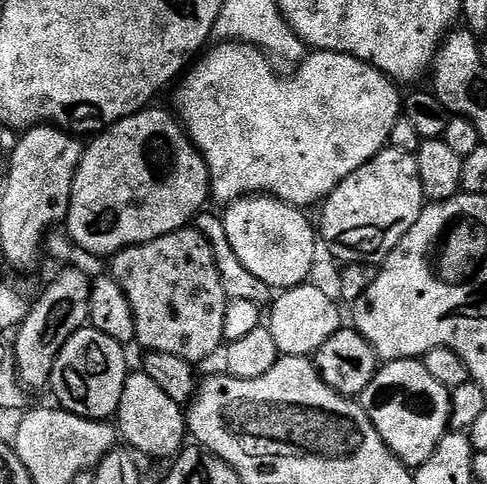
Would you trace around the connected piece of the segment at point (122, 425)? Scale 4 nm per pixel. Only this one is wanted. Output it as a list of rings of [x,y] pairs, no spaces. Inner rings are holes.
[[[135,370],[128,375],[125,390],[121,394],[117,413],[117,432],[128,449],[134,450],[140,457],[168,456],[174,458],[184,451],[183,439],[188,439],[187,418],[184,409],[153,378],[146,376],[142,370]]]

